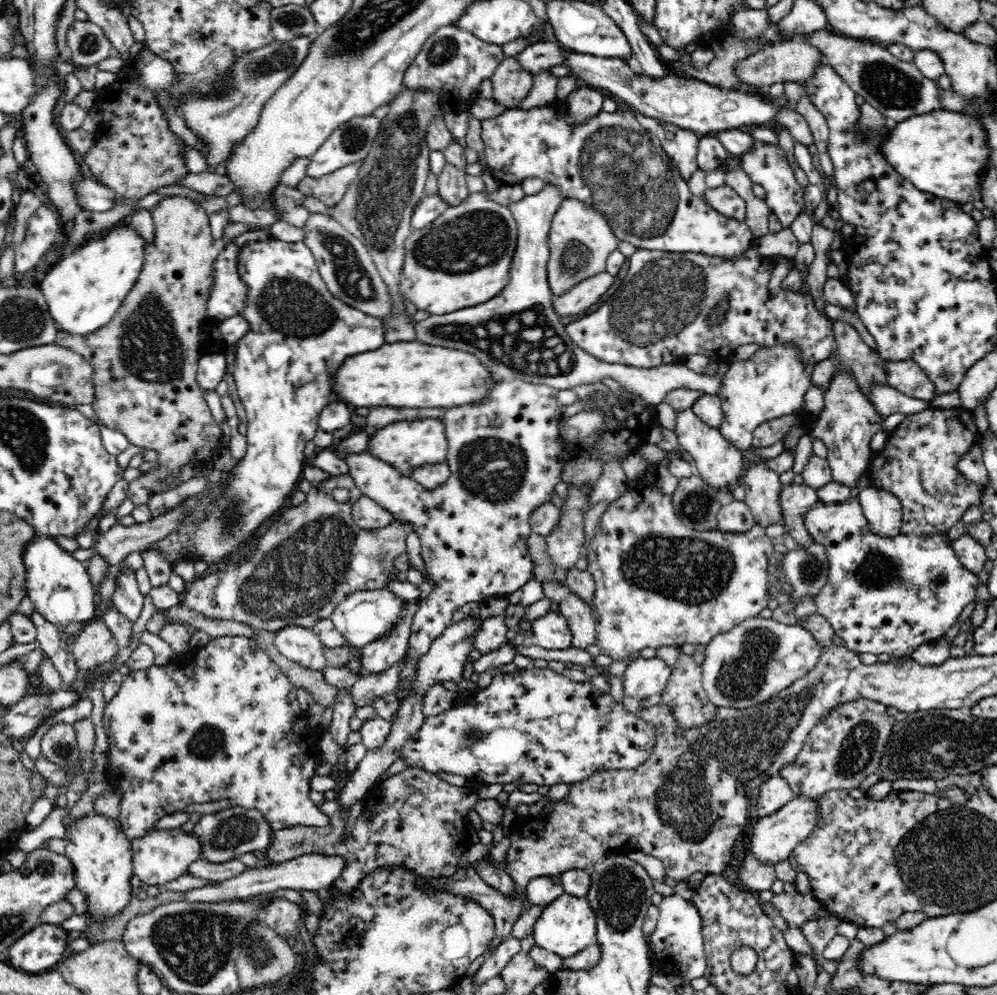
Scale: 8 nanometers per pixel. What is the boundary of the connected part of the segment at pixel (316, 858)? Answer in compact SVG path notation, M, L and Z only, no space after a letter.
M308 853L284 861L276 865L267 867L252 867L246 869L242 874L230 880L220 881L218 886L204 886L204 888L194 888L186 894L188 902L212 902L222 903L223 900L248 898L259 894L268 894L280 889L290 889L294 891L320 891L321 889L332 888L334 882L340 878L345 871L347 860L340 855L326 856L325 854Z

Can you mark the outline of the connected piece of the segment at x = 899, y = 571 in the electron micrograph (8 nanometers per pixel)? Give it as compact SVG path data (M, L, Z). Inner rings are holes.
M852 498L844 503L837 504L825 504L822 501L816 501L816 504L812 504L804 514L802 514L802 521L804 526L813 542L816 542L819 546L824 546L826 550L826 560L828 561L828 582L823 586L822 590L814 596L814 603L817 606L816 613L823 616L834 629L834 632L844 640L844 645L848 650L862 654L862 652L870 652L870 654L886 655L889 657L901 657L911 656L911 654L924 643L930 643L936 640L940 640L946 634L946 631L954 625L964 606L968 606L969 602L972 602L976 598L976 589L979 585L978 577L976 574L968 571L967 568L962 566L962 563L958 561L958 557L951 548L951 544L947 542L947 535L934 536L929 538L917 538L912 534L900 534L896 538L881 538L875 536L870 531L870 525L868 525L868 519L862 512L862 507L857 498Z

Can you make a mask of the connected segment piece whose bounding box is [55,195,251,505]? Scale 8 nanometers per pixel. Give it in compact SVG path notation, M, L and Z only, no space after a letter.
M180 195L169 196L166 200L162 200L162 204L158 204L158 206L151 210L151 213L155 230L154 239L152 242L144 242L144 262L142 262L142 270L140 270L140 274L138 274L134 286L132 286L130 292L126 294L126 298L122 301L120 308L118 308L117 313L112 317L112 320L110 320L107 325L102 326L101 329L95 330L93 333L87 334L84 337L74 337L68 333L58 331L55 340L55 343L58 344L58 346L71 348L74 352L87 358L93 366L93 383L95 386L96 402L91 405L94 407L94 411L96 411L98 418L104 422L104 425L106 425L107 428L122 432L132 445L148 450L156 450L156 452L158 452L157 460L160 463L160 468L158 468L158 470L152 470L152 472L148 472L147 474L143 474L140 478L136 478L136 480L129 484L128 496L135 505L147 505L152 494L158 494L164 491L164 488L159 486L159 481L162 481L166 475L176 473L186 464L194 464L196 468L201 470L207 463L213 460L214 454L220 454L222 449L225 449L225 444L221 443L221 428L217 422L214 421L213 415L211 414L212 408L210 408L210 404L208 403L208 400L206 400L204 392L198 387L198 381L196 381L196 372L198 370L197 364L199 358L202 356L201 351L199 350L199 325L201 322L208 319L207 300L214 284L214 261L218 258L220 252L224 250L224 246L228 244L229 240L226 240L226 238L233 238L251 228L242 222L230 223L224 230L223 239L214 239L210 231L208 215L206 215L206 211L204 211L201 204L193 202L190 198L182 198Z

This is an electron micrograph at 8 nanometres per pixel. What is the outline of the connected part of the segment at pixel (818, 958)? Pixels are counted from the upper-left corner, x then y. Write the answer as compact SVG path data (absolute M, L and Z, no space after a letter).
M828 914L823 919L810 921L802 926L801 931L812 954L817 966L822 966L823 970L828 972L831 979L836 973L840 959L829 960L823 957L824 949L830 944L832 938L838 934L838 928L842 921L834 914Z

